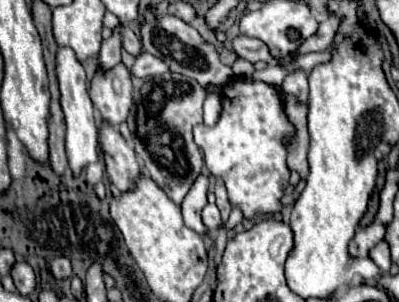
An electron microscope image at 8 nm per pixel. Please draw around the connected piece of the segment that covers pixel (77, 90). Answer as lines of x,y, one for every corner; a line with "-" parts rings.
68,47
58,49
56,71
58,71
60,93
62,93
60,103
62,103
62,109
66,115
66,157
68,157
68,165
74,173
74,177
78,177
84,167
88,167
90,163
96,163
100,157
100,141
98,141
98,127
96,127
96,119
94,119
94,107
92,107
92,101
90,101
88,89
86,89
84,67
76,59
76,55
72,55
72,51
68,51

